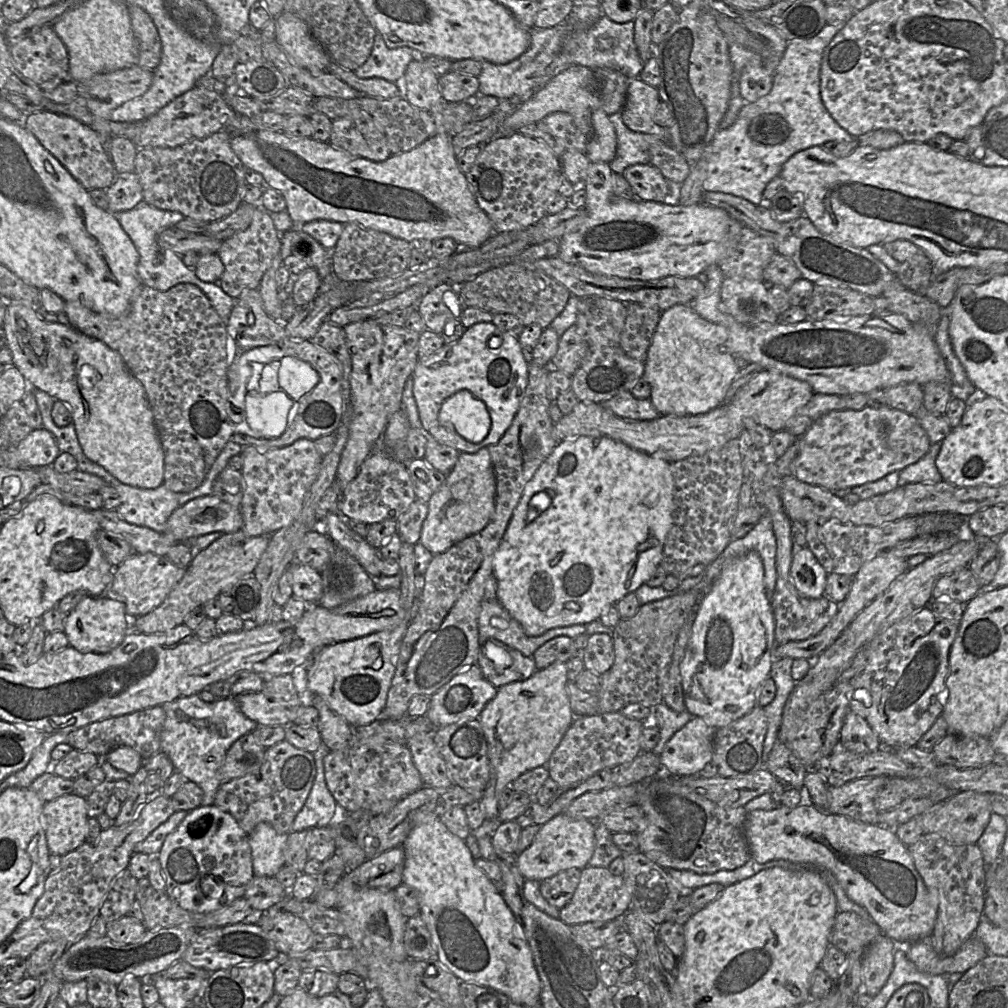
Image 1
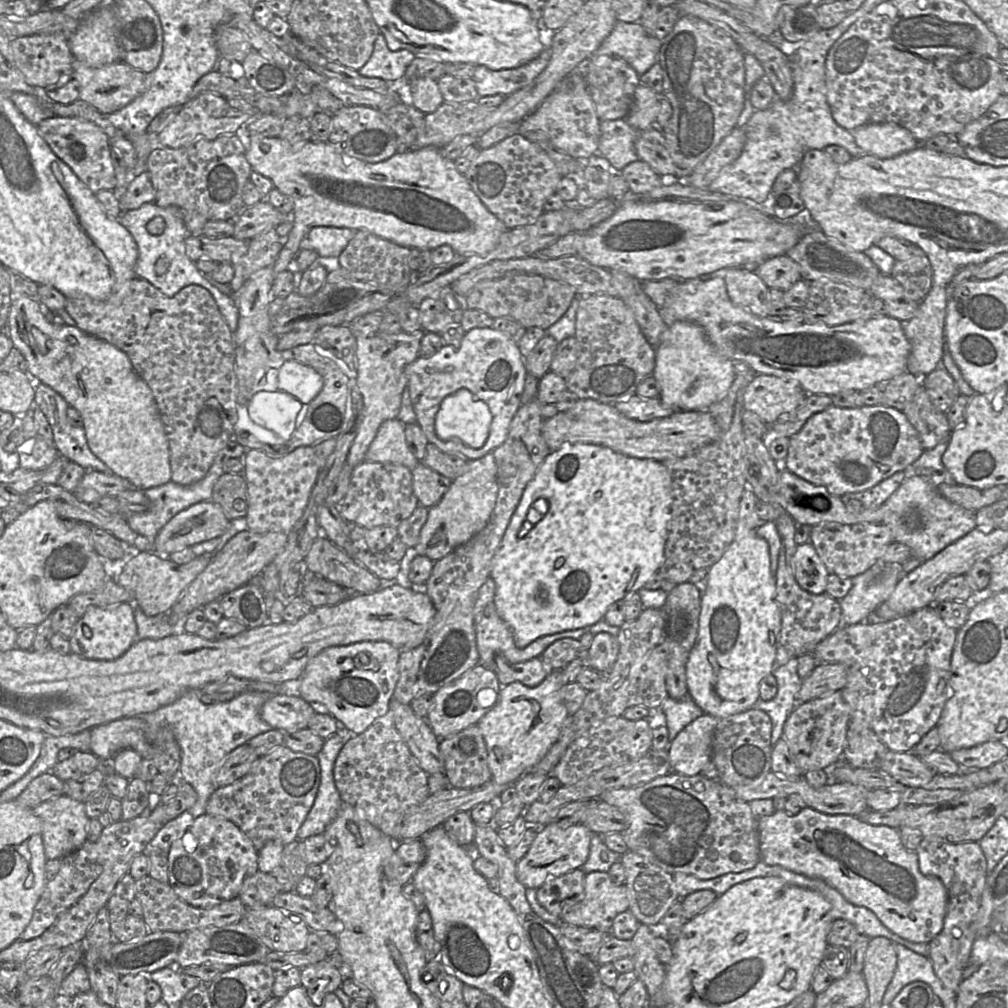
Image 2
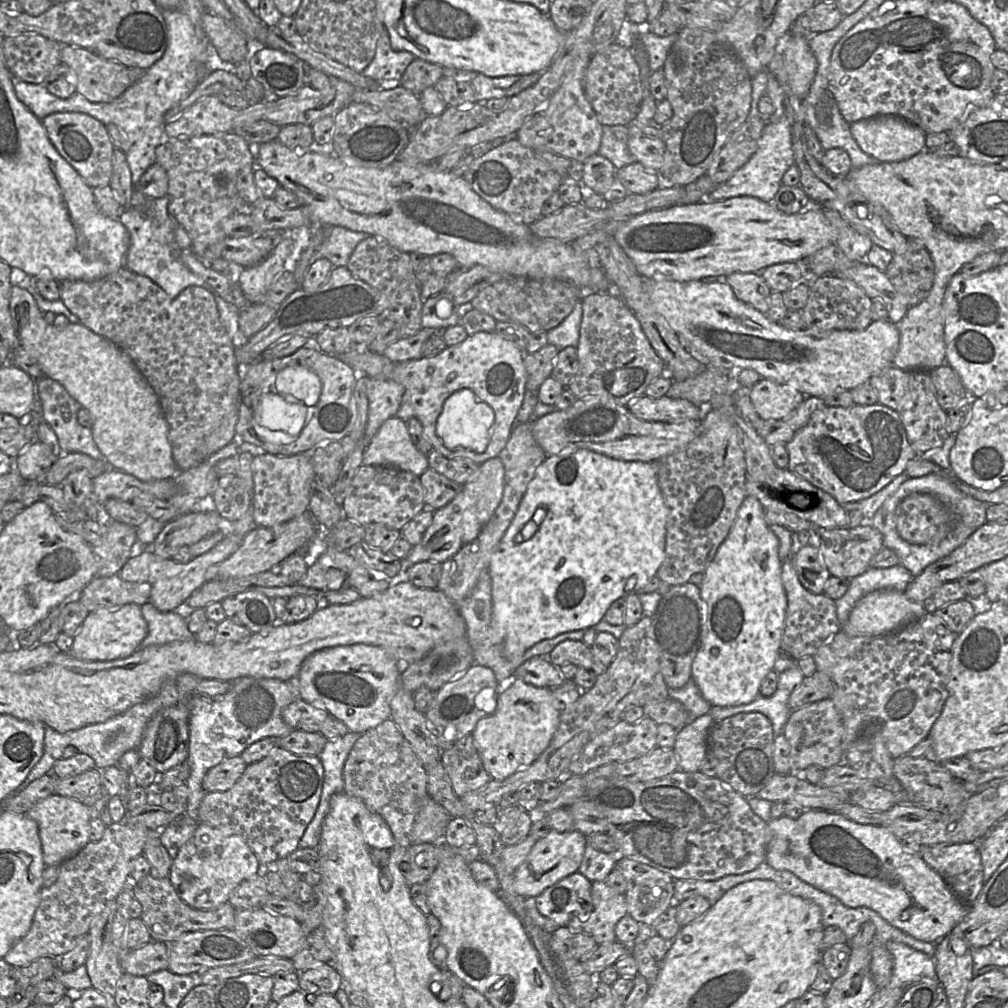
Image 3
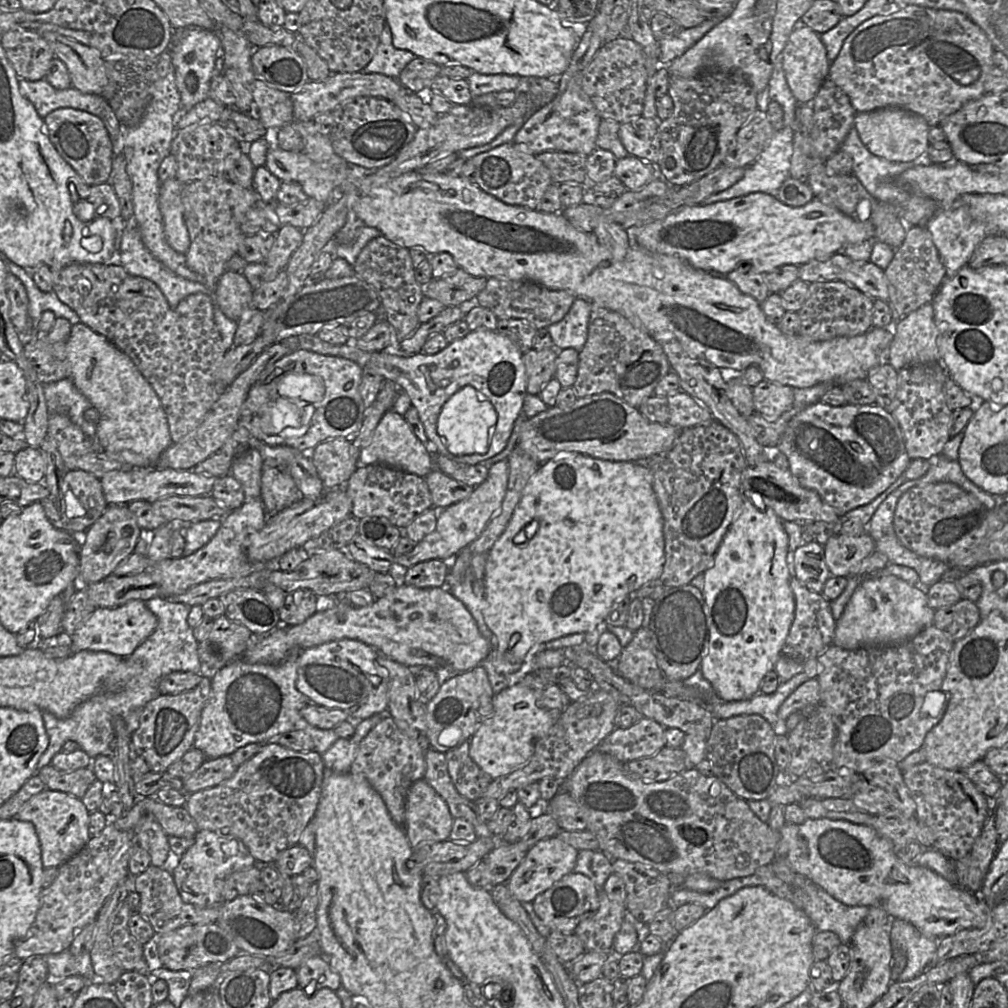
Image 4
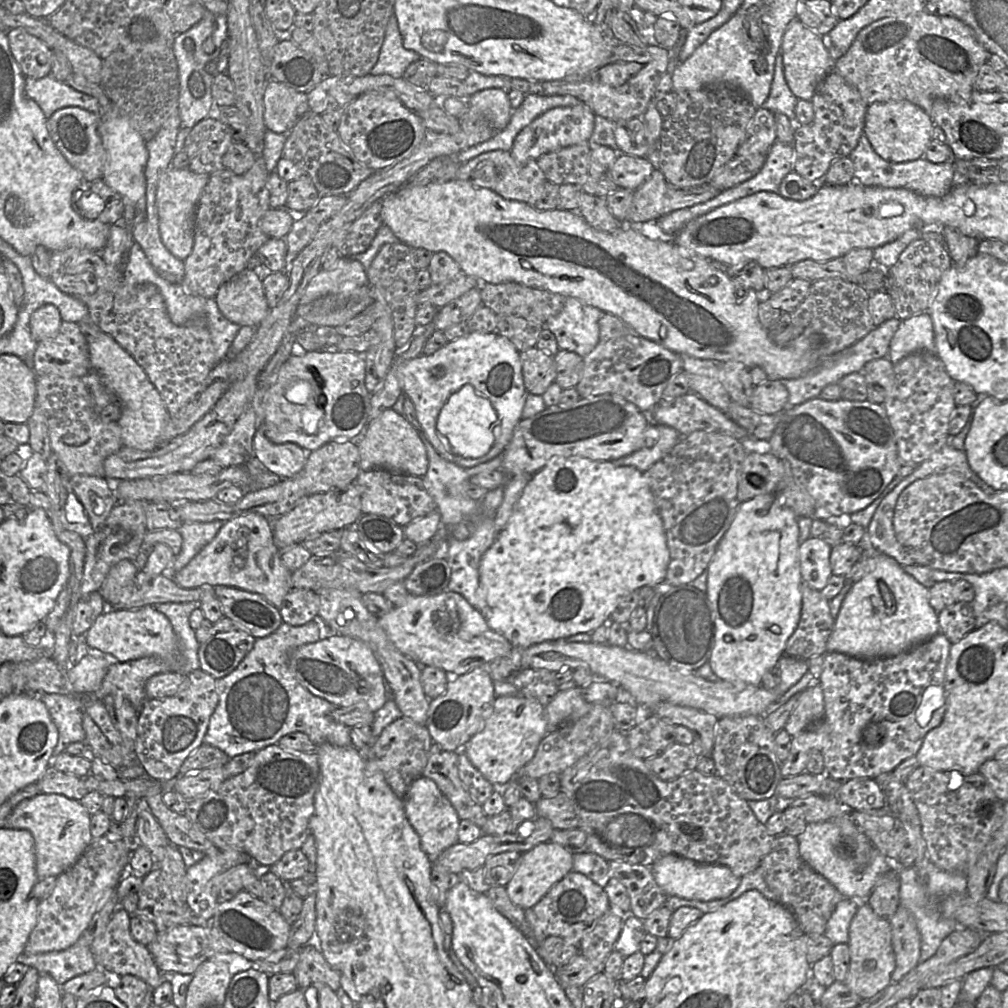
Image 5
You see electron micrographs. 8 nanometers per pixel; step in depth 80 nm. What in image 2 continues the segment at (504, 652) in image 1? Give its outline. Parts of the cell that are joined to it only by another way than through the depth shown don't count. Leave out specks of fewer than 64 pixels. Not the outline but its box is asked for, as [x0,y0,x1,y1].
[496,656,554,687]

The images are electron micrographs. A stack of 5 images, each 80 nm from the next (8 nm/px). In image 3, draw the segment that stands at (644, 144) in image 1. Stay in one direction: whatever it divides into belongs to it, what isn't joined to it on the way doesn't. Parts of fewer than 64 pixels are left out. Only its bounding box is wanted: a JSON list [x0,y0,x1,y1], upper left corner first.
[598,125,637,169]

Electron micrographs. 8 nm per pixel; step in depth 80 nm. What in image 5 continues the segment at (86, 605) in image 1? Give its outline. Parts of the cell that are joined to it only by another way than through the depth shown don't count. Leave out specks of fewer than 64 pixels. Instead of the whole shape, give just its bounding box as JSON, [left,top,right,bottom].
[83,605,179,662]

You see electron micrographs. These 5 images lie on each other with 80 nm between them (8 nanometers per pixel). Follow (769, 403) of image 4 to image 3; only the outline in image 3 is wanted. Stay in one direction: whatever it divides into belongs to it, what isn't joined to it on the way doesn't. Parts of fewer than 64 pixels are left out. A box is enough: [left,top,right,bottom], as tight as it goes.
[748,378,805,420]

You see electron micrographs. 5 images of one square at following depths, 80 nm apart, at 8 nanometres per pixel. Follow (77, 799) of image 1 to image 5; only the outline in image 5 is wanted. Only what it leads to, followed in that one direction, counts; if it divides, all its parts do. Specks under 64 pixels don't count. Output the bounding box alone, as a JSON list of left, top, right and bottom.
[3,793,93,880]

